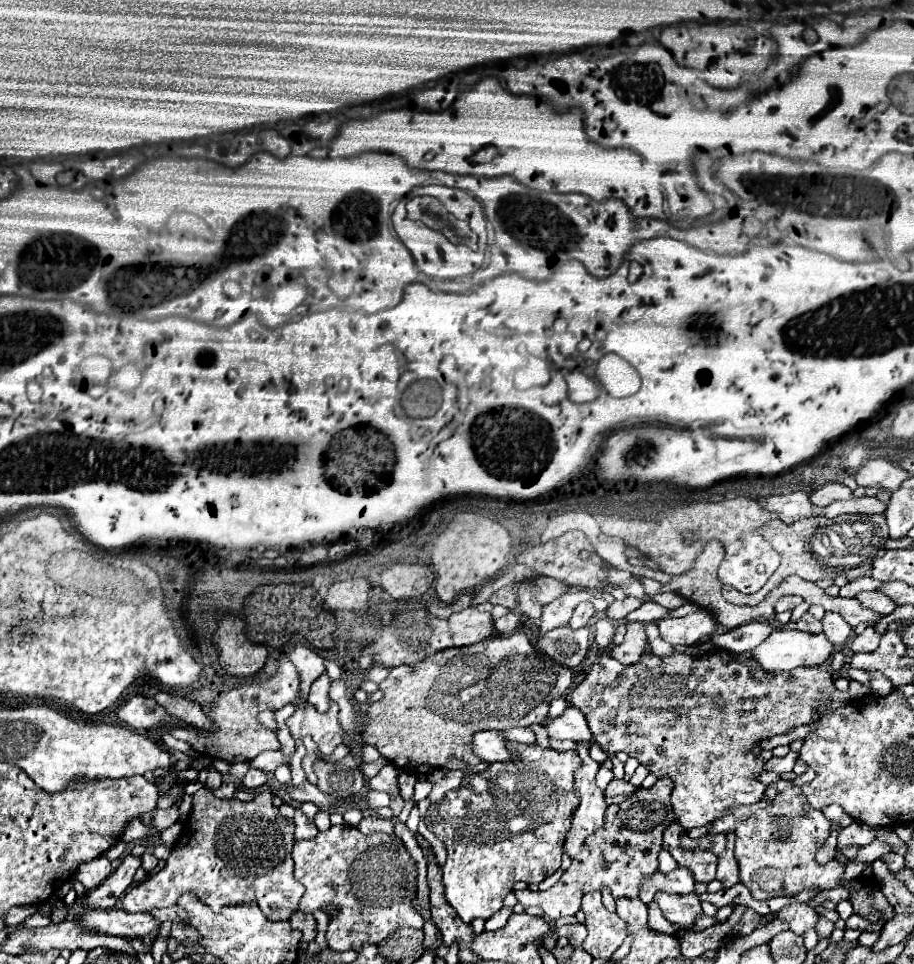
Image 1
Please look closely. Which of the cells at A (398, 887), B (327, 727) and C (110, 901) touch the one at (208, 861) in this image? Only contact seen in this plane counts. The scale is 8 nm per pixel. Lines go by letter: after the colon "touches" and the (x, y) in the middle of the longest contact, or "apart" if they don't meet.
A: touches (294, 876)
B: apart
C: touches (124, 893)

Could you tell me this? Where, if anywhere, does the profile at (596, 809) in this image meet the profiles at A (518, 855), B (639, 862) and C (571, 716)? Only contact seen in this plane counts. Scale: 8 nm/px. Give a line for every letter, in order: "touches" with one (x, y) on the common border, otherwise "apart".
A: touches (578, 800)
B: touches (593, 833)
C: touches (583, 741)

